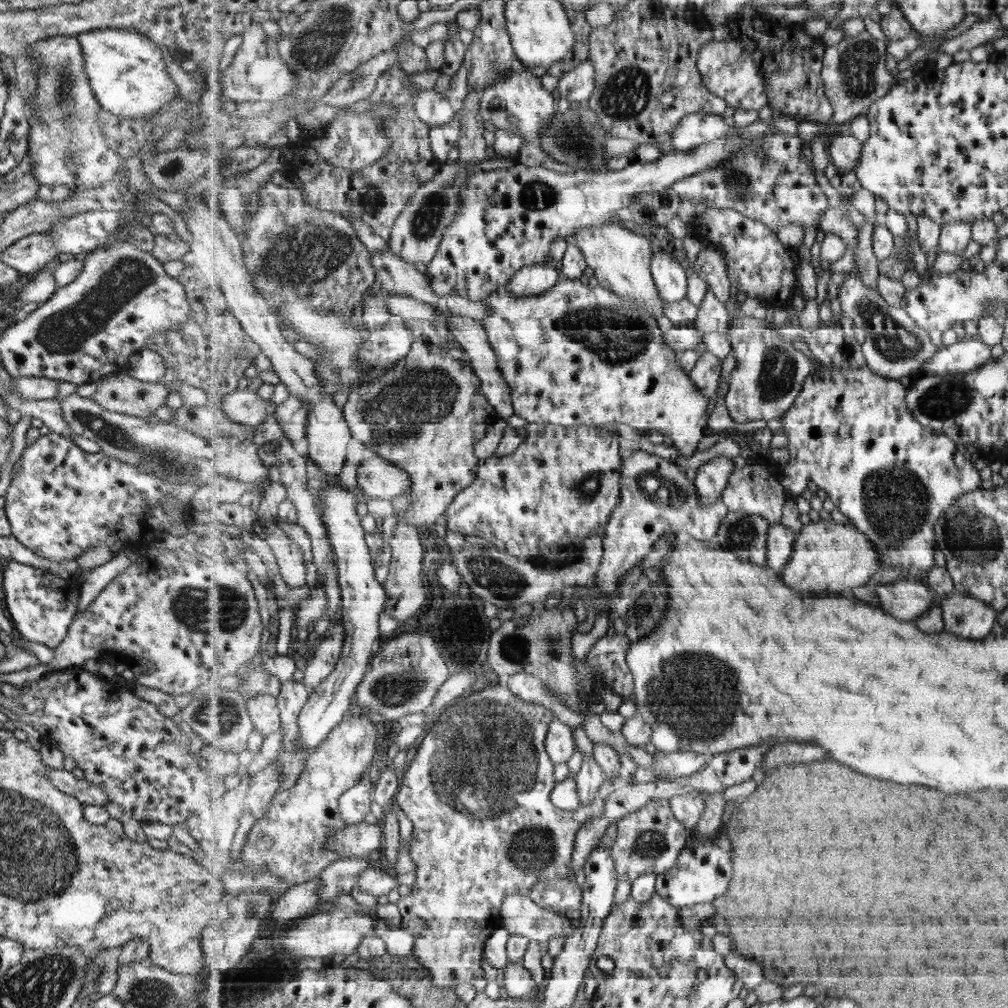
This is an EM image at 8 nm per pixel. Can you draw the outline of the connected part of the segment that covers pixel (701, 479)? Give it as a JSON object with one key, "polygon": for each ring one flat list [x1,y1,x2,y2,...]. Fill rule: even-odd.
{"polygon":[[720,456,703,463,692,473,701,505,712,505,722,498,735,469,731,458]]}

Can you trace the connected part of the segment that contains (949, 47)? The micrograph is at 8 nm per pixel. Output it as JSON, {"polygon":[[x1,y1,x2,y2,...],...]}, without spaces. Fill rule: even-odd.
{"polygon":[[995,16,988,21,975,22,958,37,941,44,939,51,950,55,961,52,961,50,970,51,988,42,995,42,1003,34,1001,20,999,20,998,16]]}

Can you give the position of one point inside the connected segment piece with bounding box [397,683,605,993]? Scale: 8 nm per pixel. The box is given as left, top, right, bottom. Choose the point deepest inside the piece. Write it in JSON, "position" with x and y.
{"position":[478,793]}

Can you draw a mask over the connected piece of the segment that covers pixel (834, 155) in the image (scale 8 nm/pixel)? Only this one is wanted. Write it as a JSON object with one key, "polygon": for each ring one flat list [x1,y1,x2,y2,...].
{"polygon":[[841,131,831,132,831,145,829,147,828,154,831,156,832,164,836,166,838,174,845,174,854,168,856,162,860,159,860,156,862,156,863,147,864,142,852,134]]}

